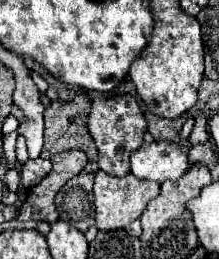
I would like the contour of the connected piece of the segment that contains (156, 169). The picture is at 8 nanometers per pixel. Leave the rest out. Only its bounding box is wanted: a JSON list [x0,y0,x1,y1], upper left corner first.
[131,142,187,180]

